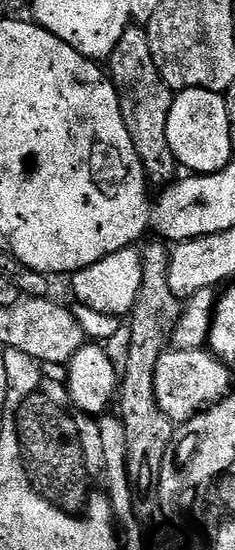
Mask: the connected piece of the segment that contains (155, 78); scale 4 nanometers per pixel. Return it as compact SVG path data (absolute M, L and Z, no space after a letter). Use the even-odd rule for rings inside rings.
M132 24L126 32L122 32L122 40L118 40L112 55L106 59L106 73L116 89L124 128L130 132L130 140L134 140L133 151L142 160L144 171L153 183L171 184L177 181L178 163L167 140L167 121L174 91L162 80L154 64L154 56L150 56L150 40L143 25Z

